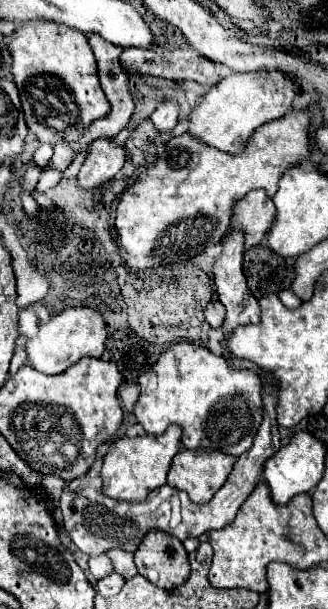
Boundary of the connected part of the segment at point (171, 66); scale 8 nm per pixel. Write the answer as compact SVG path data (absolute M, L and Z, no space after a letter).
M126 48L120 54L122 68L128 72L138 72L142 76L158 76L170 80L194 80L198 84L216 84L218 76L214 72L214 64L206 58L196 56L194 50L160 50L150 48Z

